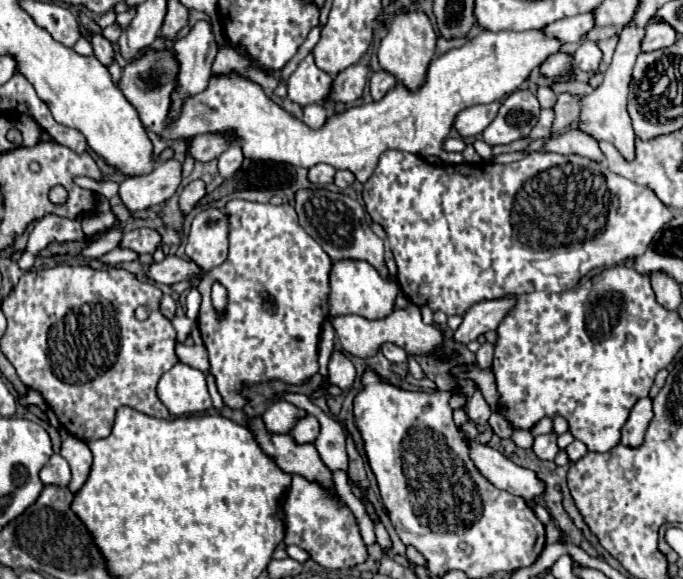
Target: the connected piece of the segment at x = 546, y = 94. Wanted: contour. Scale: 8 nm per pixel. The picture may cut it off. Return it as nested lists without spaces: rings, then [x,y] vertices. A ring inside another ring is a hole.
[[[540,86],[538,92],[536,92],[536,98],[538,98],[542,108],[552,108],[556,104],[556,96],[548,86]]]

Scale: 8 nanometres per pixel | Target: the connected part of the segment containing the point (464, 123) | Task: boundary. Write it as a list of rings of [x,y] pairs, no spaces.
[[[490,102],[490,104],[476,104],[470,108],[464,108],[462,112],[456,114],[454,118],[454,128],[462,138],[466,136],[476,136],[484,132],[484,128],[496,118],[496,112],[500,108],[500,102]]]

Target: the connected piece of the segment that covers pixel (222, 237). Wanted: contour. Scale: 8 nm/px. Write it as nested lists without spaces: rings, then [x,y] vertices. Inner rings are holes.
[[[204,208],[192,220],[186,256],[198,264],[200,276],[220,266],[228,256],[228,218],[218,208]]]

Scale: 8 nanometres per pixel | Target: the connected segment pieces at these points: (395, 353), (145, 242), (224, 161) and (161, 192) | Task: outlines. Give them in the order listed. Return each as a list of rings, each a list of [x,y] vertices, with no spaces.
[[[386,342],[384,346],[382,346],[382,352],[384,352],[384,356],[392,362],[392,364],[400,364],[400,362],[406,362],[406,358],[408,358],[408,354],[400,348],[400,346],[396,346],[396,344],[390,344],[390,342]]]
[[[136,228],[130,232],[124,232],[120,246],[130,248],[138,254],[154,254],[156,248],[162,246],[162,236],[158,230],[150,228]]]
[[[232,144],[232,148],[222,152],[220,158],[218,158],[218,170],[220,170],[220,174],[224,178],[232,178],[234,172],[242,166],[242,160],[244,160],[242,148],[238,144]]]
[[[168,160],[158,164],[146,176],[132,176],[120,184],[120,198],[132,210],[146,210],[154,204],[162,204],[172,198],[182,182],[182,164]]]

